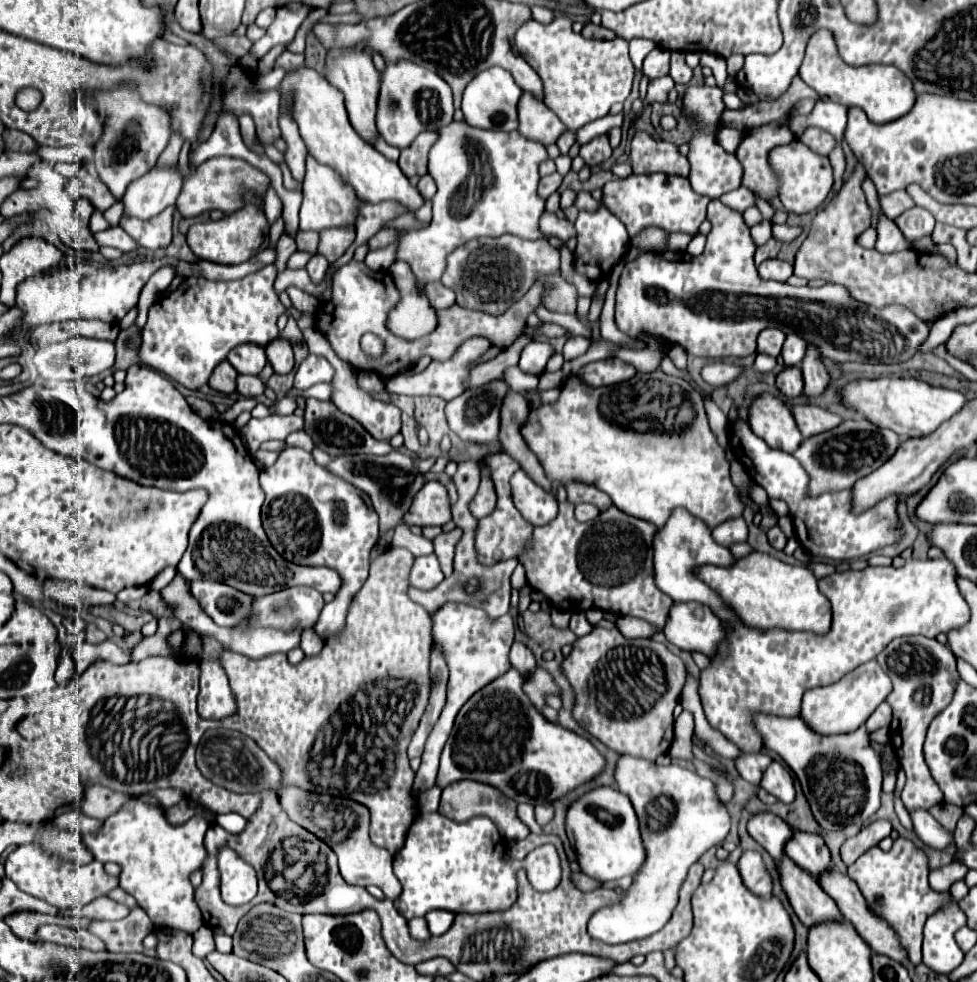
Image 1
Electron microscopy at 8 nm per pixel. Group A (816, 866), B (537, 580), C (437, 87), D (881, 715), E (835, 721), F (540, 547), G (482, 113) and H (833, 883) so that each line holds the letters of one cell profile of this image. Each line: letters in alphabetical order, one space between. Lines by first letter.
A
B F
C
D
E
G
H

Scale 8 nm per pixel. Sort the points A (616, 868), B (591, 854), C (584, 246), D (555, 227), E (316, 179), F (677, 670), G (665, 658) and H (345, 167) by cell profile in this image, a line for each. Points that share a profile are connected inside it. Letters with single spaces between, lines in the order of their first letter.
A B
C
D
E
F G
H

